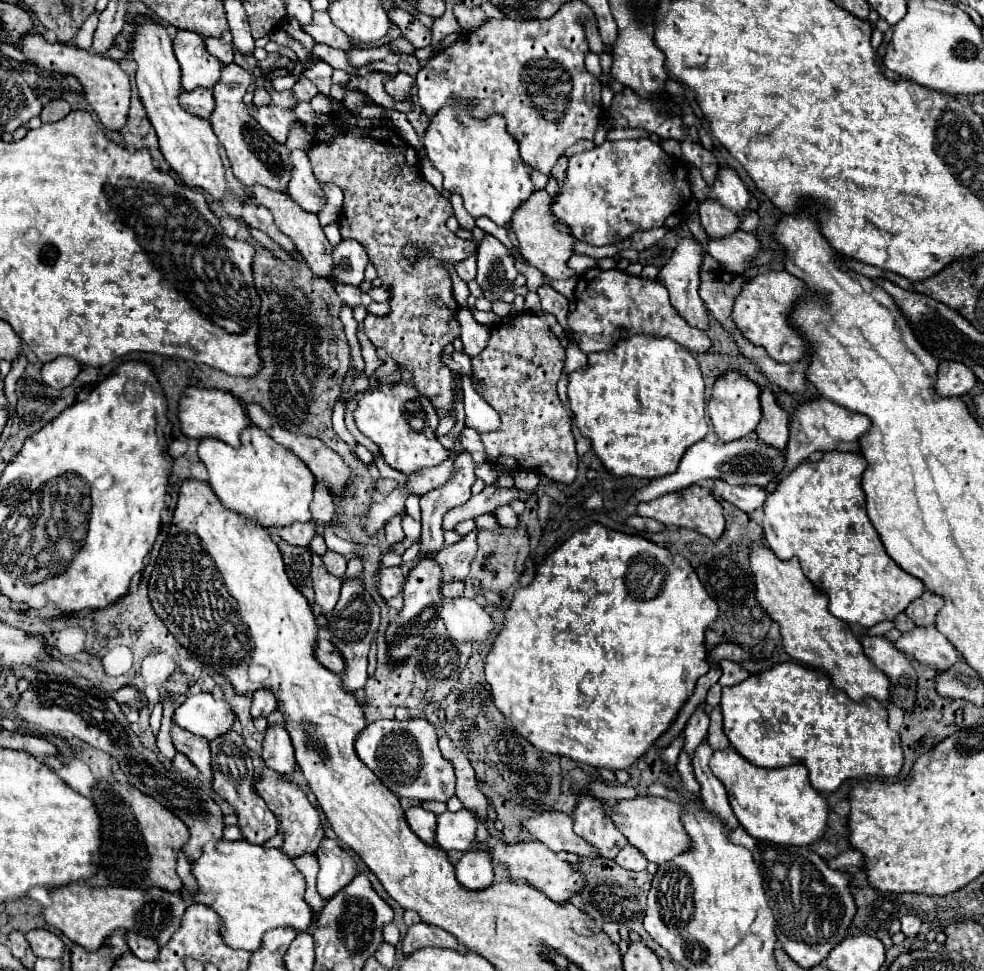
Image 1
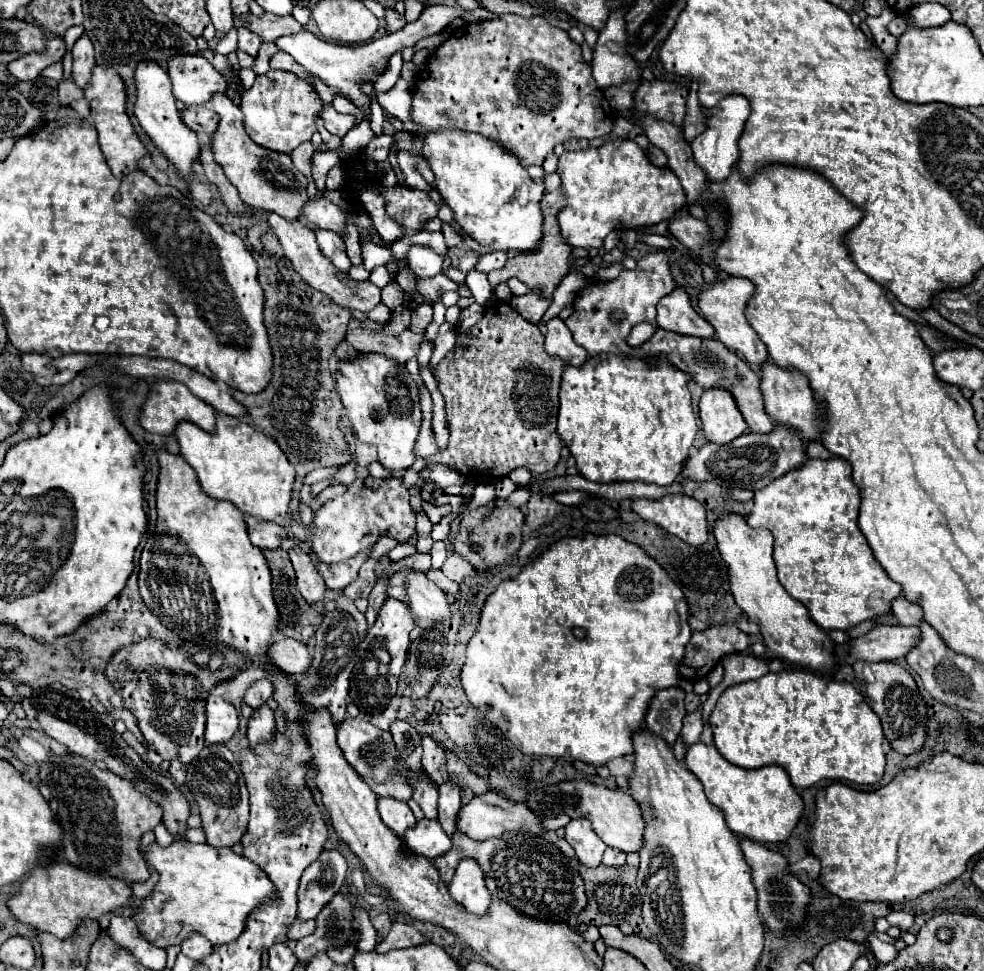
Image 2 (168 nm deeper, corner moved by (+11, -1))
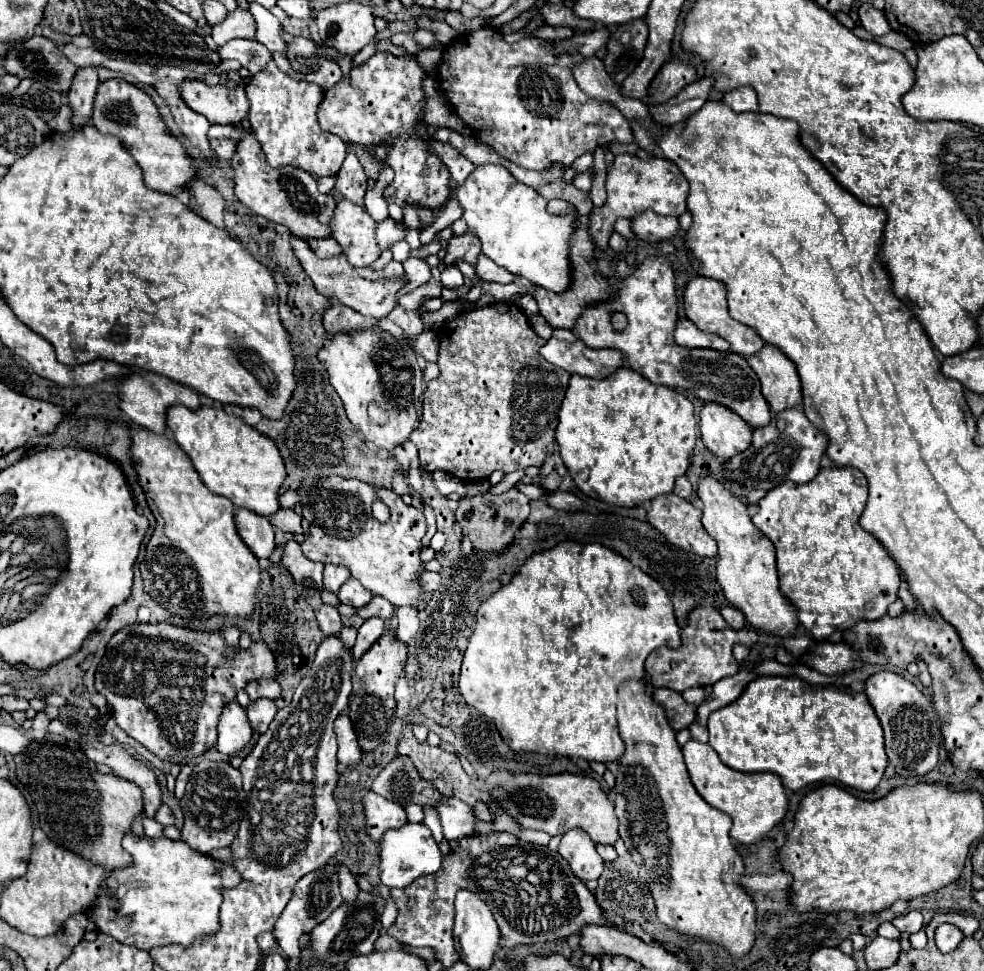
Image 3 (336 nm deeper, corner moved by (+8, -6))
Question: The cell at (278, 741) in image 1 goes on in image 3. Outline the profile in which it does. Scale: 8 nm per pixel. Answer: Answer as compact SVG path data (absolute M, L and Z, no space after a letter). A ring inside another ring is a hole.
M259 698L259 700L249 702L249 706L245 710L247 710L247 718L249 718L253 730L259 734L263 734L269 728L269 724L277 712L273 700L267 700L267 698Z

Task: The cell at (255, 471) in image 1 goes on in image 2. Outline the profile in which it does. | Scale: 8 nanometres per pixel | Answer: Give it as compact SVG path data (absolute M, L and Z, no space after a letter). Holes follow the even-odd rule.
M218 415L216 435L204 433L192 423L180 423L176 439L180 443L182 457L196 471L202 491L208 497L230 501L242 513L266 521L276 521L288 515L296 475L276 441L268 439L246 421L228 415Z

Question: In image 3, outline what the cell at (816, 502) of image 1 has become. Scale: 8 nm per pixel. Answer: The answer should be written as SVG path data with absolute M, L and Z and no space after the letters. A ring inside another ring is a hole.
M823 468L807 484L783 482L759 500L759 510L751 518L775 546L781 594L795 606L799 622L815 640L825 640L835 630L847 630L861 620L877 620L887 614L887 606L897 600L899 570L885 546L859 524L867 500L867 478L855 468Z

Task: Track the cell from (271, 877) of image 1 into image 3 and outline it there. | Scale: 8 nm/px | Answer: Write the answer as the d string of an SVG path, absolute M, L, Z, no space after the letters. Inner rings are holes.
M127 834L123 848L133 856L131 866L113 870L103 882L97 900L87 908L95 932L109 934L123 944L143 950L157 946L181 944L189 946L195 936L213 934L219 928L221 888L235 886L239 874L233 866L221 864L221 872L213 872L217 860L191 850L183 840L149 838Z

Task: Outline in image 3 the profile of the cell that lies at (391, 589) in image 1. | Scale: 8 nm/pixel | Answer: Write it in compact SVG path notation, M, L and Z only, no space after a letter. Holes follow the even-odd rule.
M349 578L349 580L339 588L337 598L339 598L339 602L341 602L341 604L361 608L361 606L365 606L373 596L371 596L371 592L369 592L369 590L365 590L365 588L361 586L361 582L359 582L359 580Z

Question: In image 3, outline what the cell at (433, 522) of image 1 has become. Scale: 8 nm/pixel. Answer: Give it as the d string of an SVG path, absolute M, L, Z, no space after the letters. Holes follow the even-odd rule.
M369 618L357 632L357 640L353 646L353 660L359 660L385 632L385 622L381 618Z

